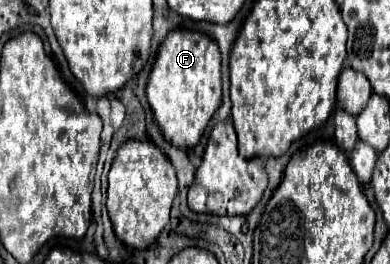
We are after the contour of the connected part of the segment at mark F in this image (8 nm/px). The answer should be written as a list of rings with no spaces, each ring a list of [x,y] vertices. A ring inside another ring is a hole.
[[[171,31],[153,63],[147,99],[163,137],[179,149],[193,149],[221,105],[221,53],[217,43],[205,33]]]

